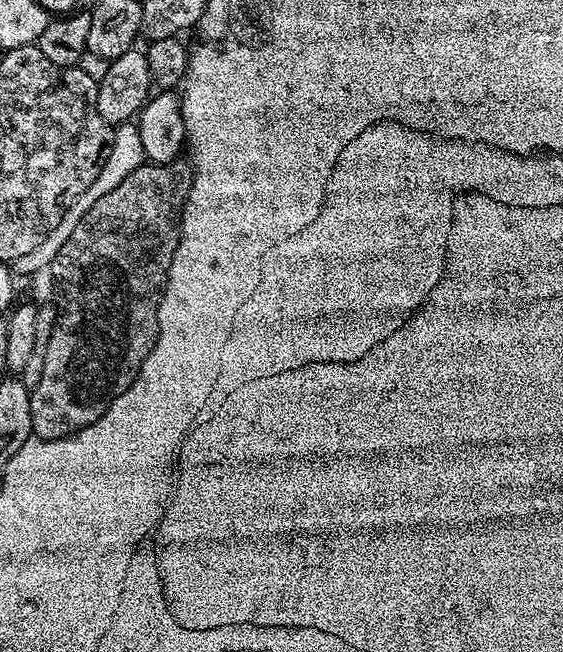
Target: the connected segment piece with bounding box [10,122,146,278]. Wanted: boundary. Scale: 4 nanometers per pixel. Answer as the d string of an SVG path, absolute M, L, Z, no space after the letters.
M129 122L127 124L117 125L114 134L114 146L111 148L110 157L106 160L105 165L102 166L102 170L99 171L93 185L81 197L75 199L73 206L67 208L65 214L62 216L62 221L58 222L57 226L54 226L54 230L51 231L49 237L36 250L30 250L30 253L22 254L21 257L10 262L13 277L21 278L20 276L28 276L36 272L42 271L43 273L47 271L54 258L56 258L56 255L58 255L58 251L62 249L62 245L68 241L75 227L77 227L78 222L82 220L82 216L90 210L90 207L94 206L94 203L98 202L99 198L103 198L110 191L117 189L120 183L124 182L134 169L140 168L145 163L146 157L142 148L142 140L135 123Z

